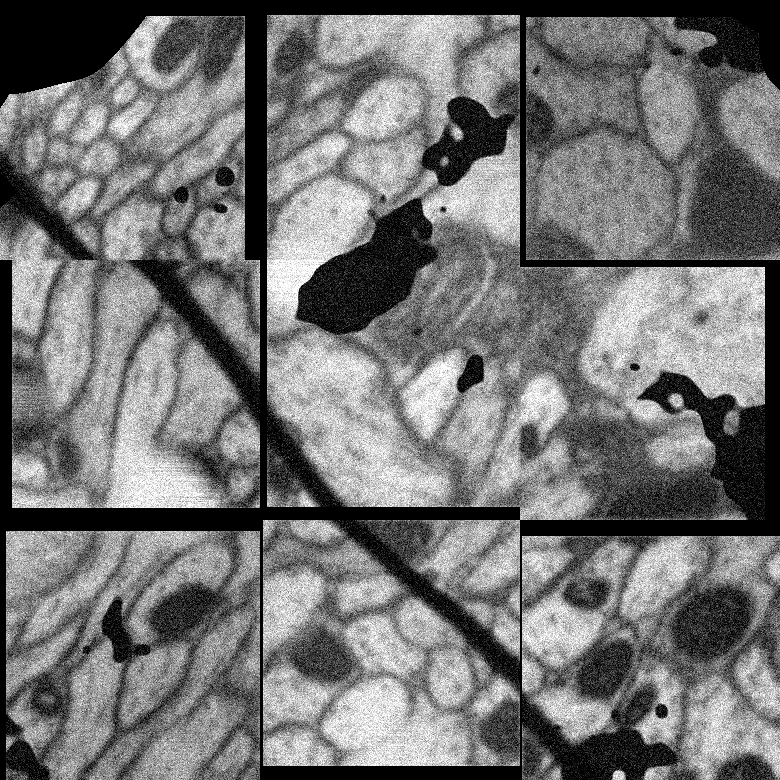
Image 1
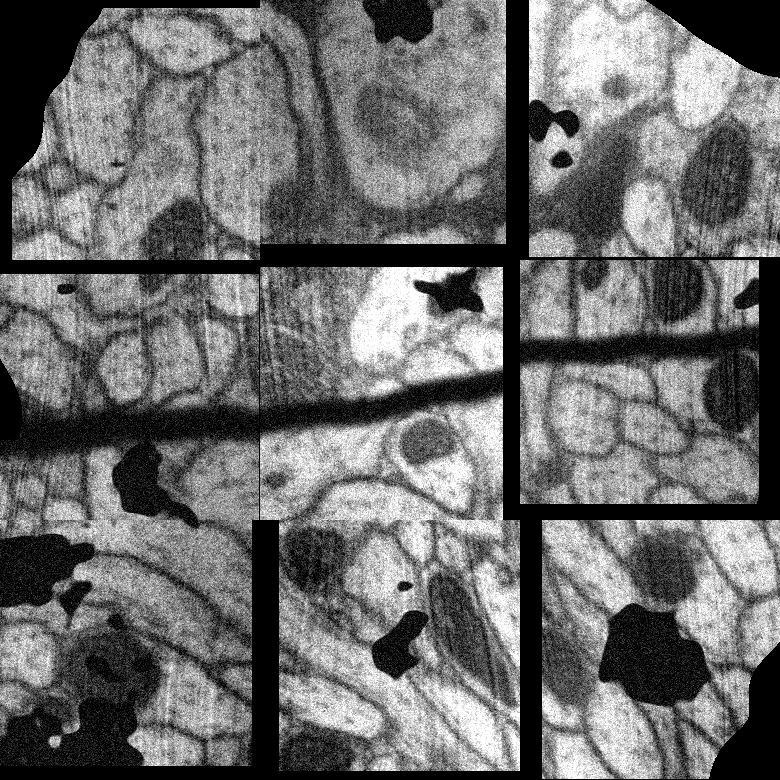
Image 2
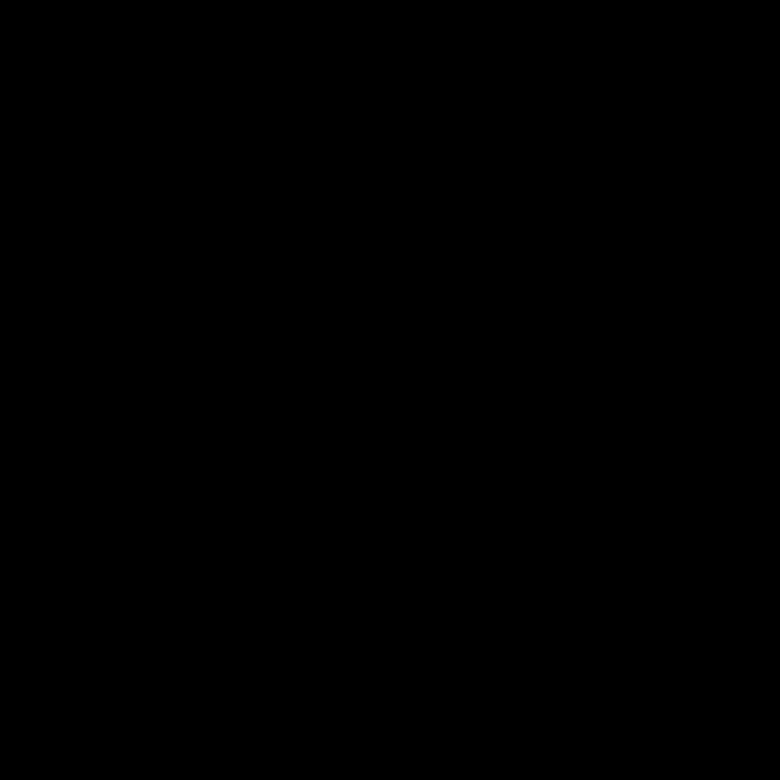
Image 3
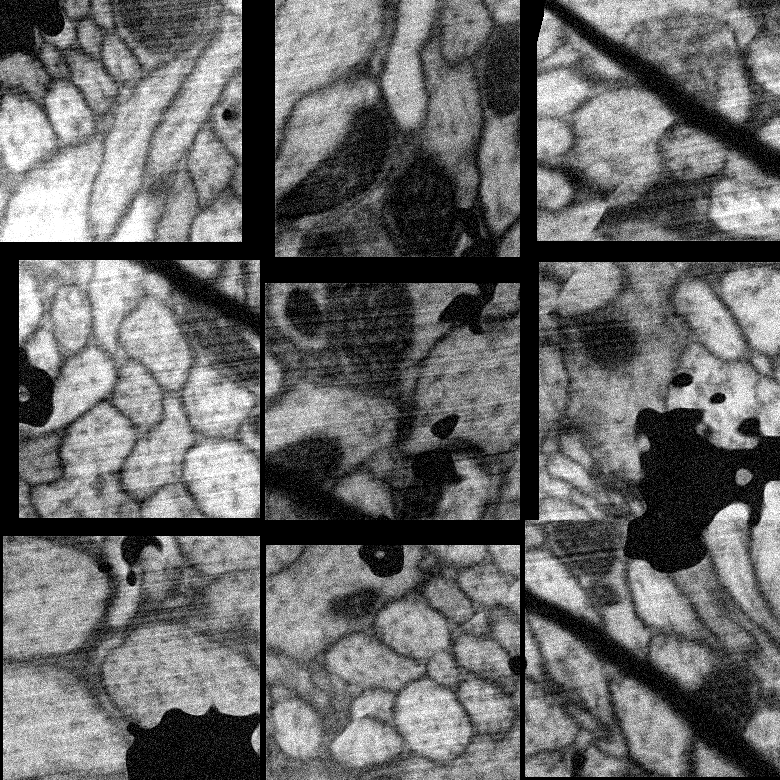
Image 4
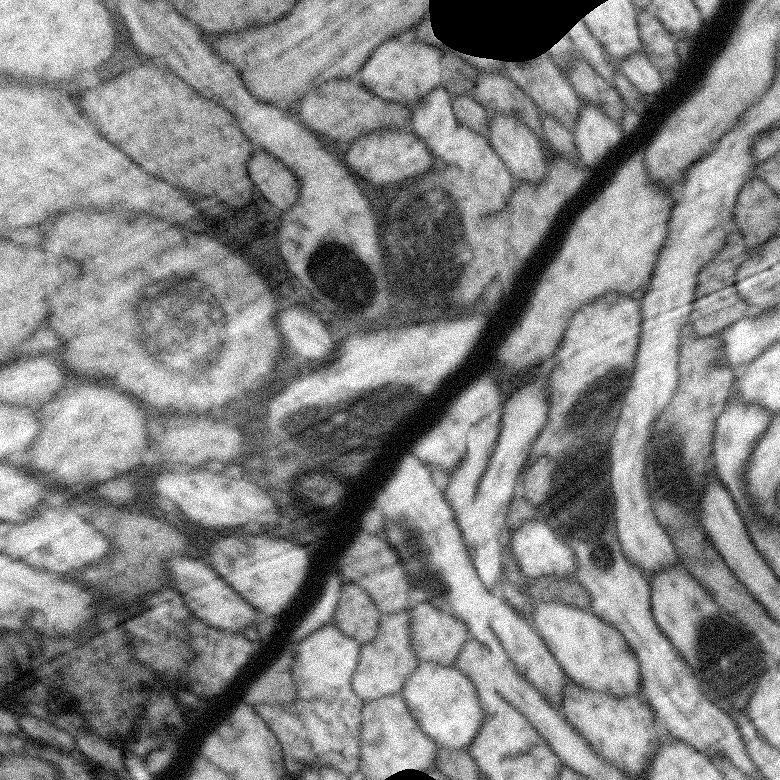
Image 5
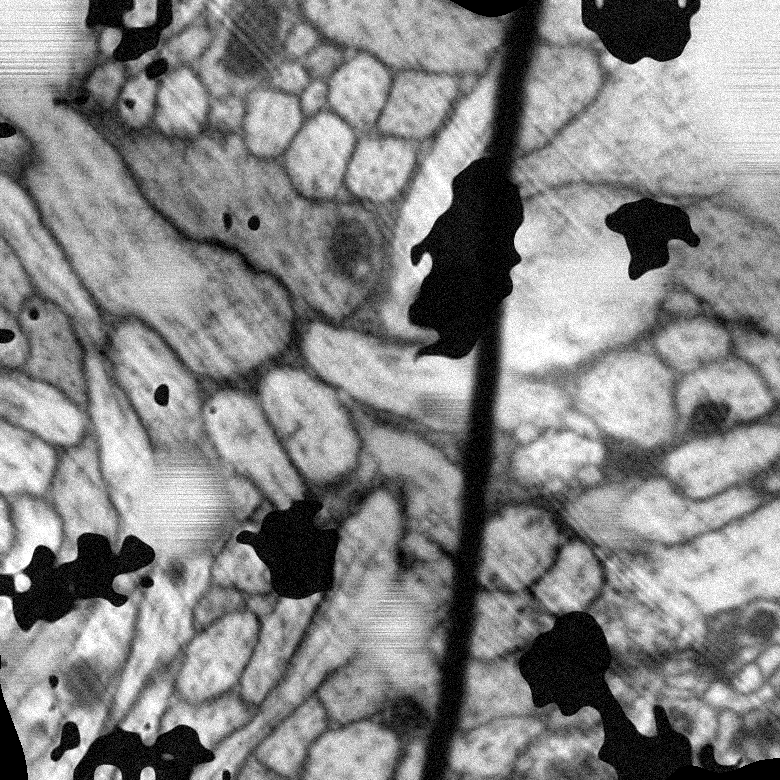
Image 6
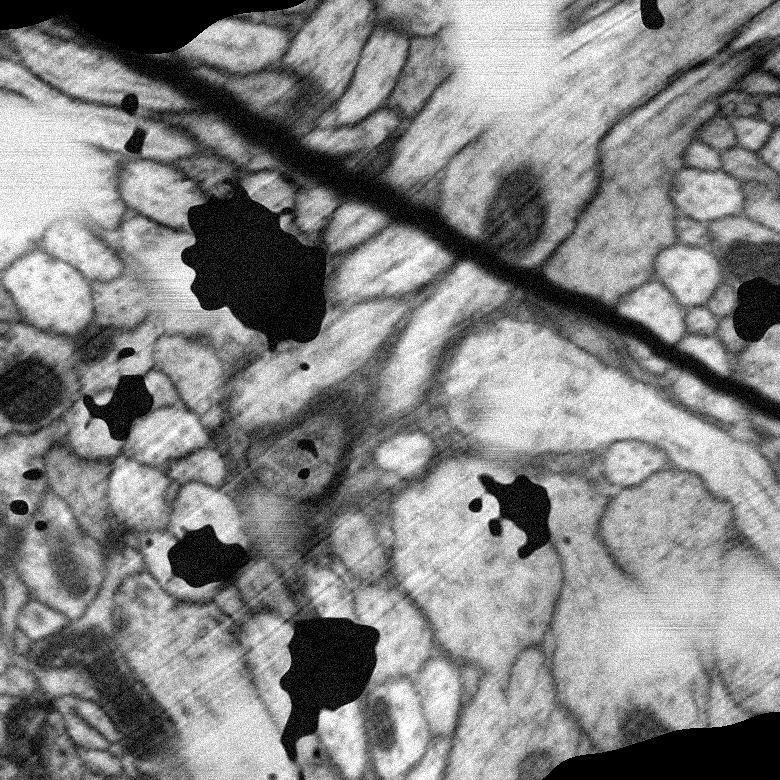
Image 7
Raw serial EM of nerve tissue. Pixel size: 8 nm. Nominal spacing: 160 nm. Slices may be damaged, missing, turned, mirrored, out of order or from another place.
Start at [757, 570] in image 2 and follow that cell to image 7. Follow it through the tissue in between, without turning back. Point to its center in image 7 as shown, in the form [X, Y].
[49, 294]

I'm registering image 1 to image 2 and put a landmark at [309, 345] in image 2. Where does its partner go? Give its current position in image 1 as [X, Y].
[471, 288]

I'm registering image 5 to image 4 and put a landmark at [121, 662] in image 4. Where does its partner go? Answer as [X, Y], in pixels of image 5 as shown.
[109, 104]

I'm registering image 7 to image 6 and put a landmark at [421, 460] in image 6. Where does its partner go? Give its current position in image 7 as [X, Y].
[309, 391]

